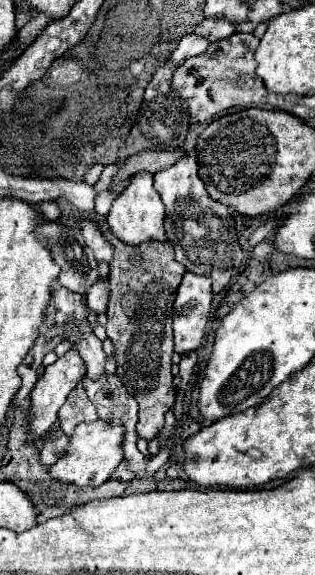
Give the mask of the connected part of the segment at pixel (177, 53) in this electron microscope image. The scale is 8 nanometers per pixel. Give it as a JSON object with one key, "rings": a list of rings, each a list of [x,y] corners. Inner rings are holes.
{"rings":[[[196,33],[184,35],[178,43],[178,47],[172,51],[170,61],[176,63],[176,65],[182,65],[188,57],[196,57],[196,55],[204,53],[208,49],[208,45],[210,45],[210,41],[204,39],[202,35],[196,35]]]}

